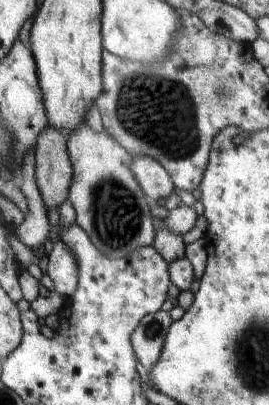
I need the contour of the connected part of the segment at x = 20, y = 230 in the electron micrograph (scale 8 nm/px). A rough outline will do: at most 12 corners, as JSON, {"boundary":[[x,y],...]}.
{"boundary":[[30,156],[22,166],[28,211],[16,238],[49,246],[52,230]]}

